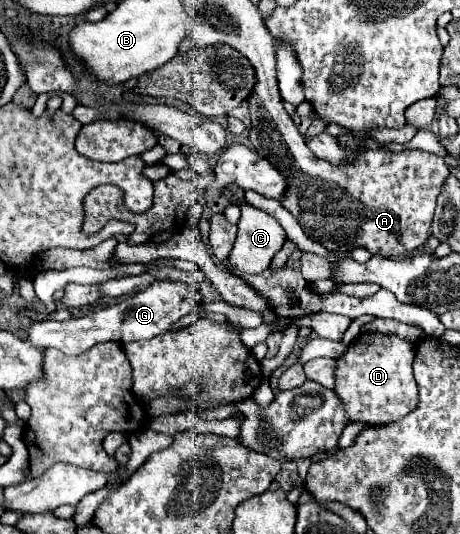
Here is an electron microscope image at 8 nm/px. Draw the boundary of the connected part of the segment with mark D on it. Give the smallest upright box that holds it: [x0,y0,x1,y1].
[335,332,419,426]

